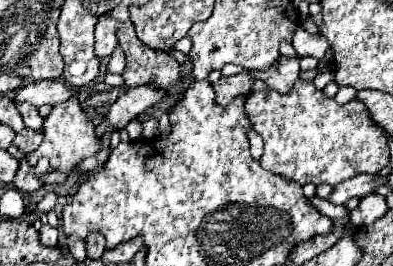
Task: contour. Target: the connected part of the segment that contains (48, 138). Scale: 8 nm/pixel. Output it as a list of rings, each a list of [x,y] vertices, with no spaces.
[[[71,97],[69,101],[53,107],[49,117],[45,119],[45,139],[41,147],[28,153],[26,159],[32,167],[35,167],[40,158],[49,157],[51,167],[57,173],[63,173],[69,177],[79,171],[79,165],[87,157],[97,157],[99,151],[101,151],[101,139],[95,135],[95,125],[81,113],[77,97]]]

